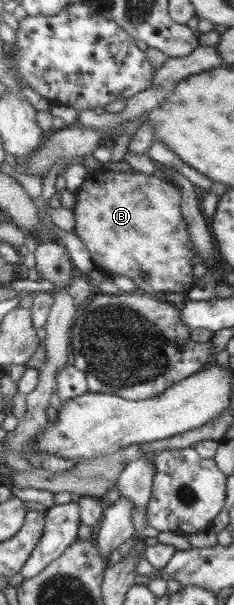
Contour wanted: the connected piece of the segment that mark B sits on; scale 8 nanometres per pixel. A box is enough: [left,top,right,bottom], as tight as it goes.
[72,168,201,294]

